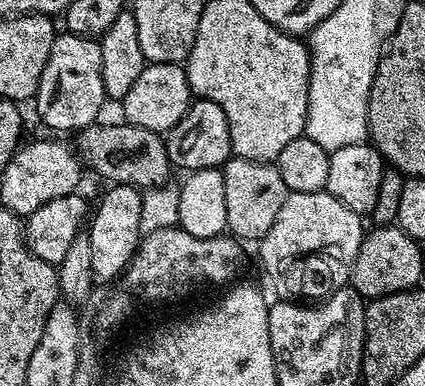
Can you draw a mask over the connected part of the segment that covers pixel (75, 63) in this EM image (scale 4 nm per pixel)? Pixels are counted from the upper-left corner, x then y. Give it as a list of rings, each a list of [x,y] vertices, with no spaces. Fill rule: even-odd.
[[[62,31],[57,34],[51,46],[51,54],[47,54],[47,66],[43,66],[43,74],[39,78],[35,105],[41,120],[49,128],[54,128],[54,133],[70,132],[76,134],[88,124],[98,123],[101,107],[107,104],[105,87],[103,86],[103,54],[100,43],[88,36],[76,36],[74,32]]]

